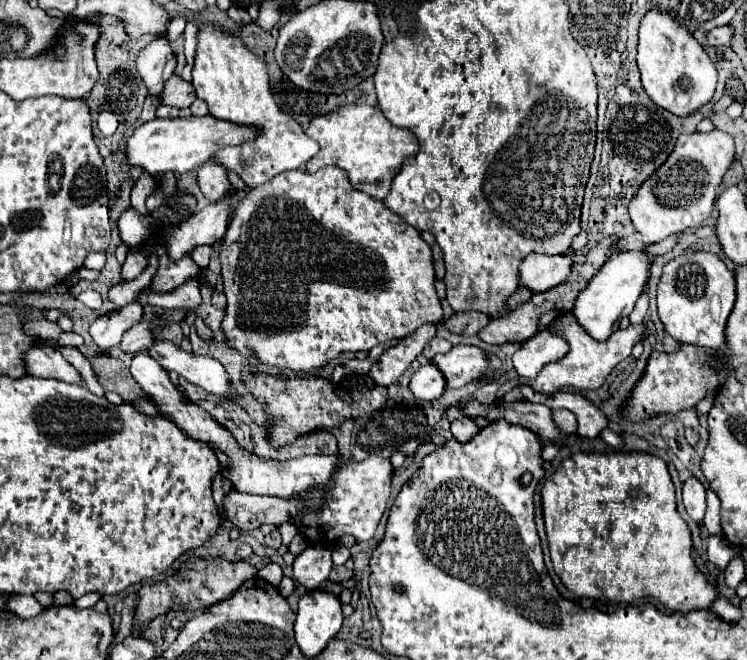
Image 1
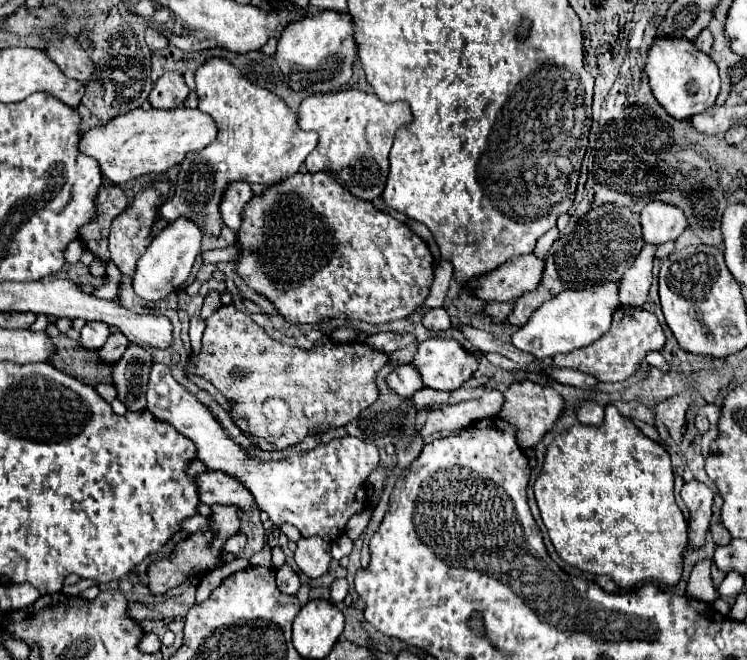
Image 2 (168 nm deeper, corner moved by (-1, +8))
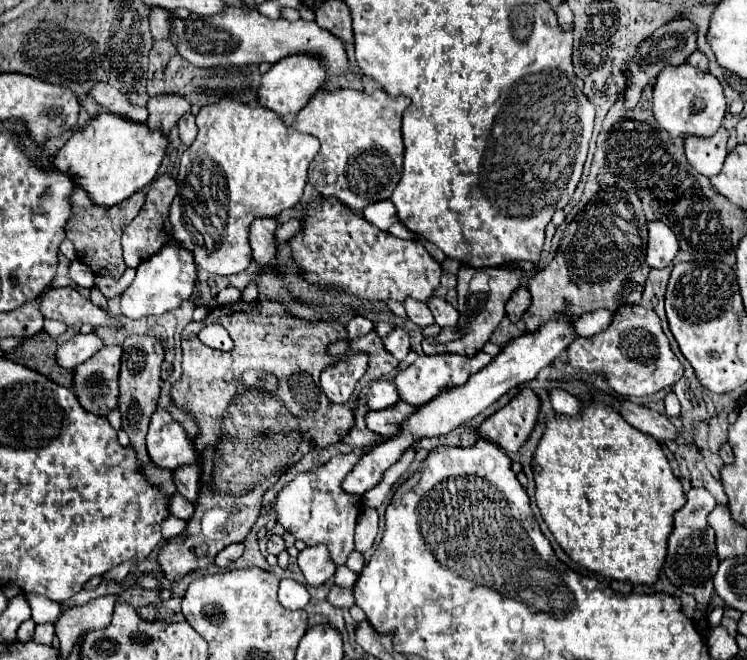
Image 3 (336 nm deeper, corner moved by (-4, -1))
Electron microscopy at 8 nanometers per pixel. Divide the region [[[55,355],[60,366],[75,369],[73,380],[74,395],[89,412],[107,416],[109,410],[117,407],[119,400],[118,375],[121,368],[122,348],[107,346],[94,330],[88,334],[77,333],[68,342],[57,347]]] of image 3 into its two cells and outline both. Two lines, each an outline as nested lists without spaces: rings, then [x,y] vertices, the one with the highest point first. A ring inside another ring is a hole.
[[[94,330],[88,334],[77,333],[68,342],[57,347],[55,355],[60,366],[67,369],[76,369],[83,362],[92,358],[98,350],[105,346]]]
[[[107,346],[76,367],[73,380],[74,395],[89,412],[107,416],[119,400],[118,375],[122,348]]]

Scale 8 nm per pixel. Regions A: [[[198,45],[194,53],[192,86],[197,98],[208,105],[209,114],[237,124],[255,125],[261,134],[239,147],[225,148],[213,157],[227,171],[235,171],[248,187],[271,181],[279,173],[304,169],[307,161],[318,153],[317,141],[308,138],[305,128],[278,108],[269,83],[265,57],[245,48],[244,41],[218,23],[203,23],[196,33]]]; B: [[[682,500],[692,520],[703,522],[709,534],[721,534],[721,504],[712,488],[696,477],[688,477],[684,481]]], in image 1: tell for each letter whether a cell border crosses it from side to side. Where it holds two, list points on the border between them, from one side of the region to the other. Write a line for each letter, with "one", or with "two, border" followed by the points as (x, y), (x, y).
A: one
B: two, border (706, 485), (704, 488), (706, 508), (702, 518), (703, 521)

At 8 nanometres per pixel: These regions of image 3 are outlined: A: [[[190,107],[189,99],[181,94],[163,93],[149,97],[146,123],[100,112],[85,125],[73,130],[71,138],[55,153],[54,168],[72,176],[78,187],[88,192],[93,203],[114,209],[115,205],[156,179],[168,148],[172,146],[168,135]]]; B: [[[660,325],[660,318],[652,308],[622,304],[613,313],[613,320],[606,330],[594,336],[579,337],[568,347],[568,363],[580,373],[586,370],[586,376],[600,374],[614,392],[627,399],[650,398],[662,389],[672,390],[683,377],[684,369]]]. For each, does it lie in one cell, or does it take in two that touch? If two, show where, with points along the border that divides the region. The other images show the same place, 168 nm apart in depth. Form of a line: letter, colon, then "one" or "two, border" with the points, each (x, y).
A: two, border (144, 123), (150, 128), (159, 127), (167, 135)
B: one

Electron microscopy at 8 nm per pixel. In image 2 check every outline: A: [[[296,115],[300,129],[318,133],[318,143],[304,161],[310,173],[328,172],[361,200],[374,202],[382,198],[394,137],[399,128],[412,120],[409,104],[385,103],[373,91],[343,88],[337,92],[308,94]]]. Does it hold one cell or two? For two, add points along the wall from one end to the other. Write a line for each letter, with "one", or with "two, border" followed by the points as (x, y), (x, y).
A: one

